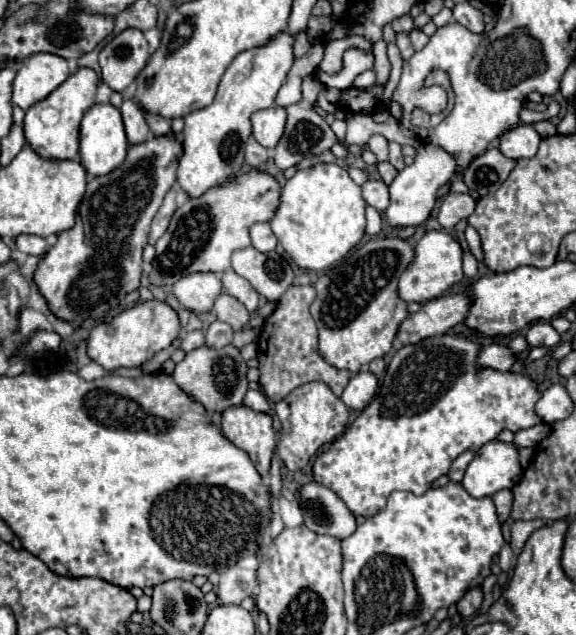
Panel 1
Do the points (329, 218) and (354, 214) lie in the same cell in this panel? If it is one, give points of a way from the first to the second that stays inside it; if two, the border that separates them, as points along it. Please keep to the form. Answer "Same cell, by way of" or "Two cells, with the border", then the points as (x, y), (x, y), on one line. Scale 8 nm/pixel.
Same cell, by way of (342, 215)

